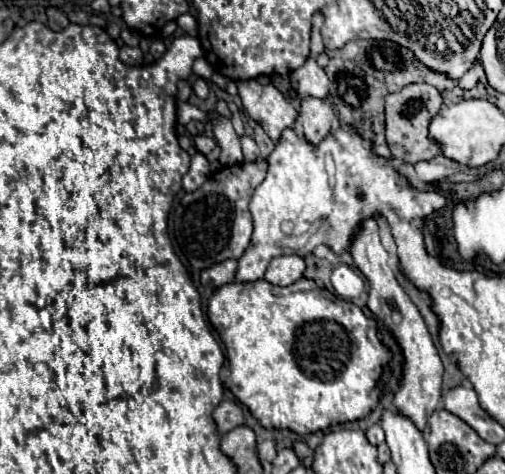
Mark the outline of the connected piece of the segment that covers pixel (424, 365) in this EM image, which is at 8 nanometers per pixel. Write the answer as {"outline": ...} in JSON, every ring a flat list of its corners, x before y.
{"outline":[[375,217,363,219,359,223,359,229,355,231,351,243,349,243,349,253,353,257,353,263,361,269,361,273,369,279,369,309,385,323,389,331,397,337,401,349,403,349,403,361,405,361,405,371,403,371,403,381,399,391,395,393,393,407,399,415,411,419,419,431,425,429,429,415,437,409,437,403,441,399,441,377,443,377,443,365,439,359,439,353,431,341,431,335,423,323,423,317,419,315,417,307,413,301,407,297,407,293,401,289,401,285,395,279,393,269,387,265,387,251,379,243,379,231,377,231,377,221]]}

